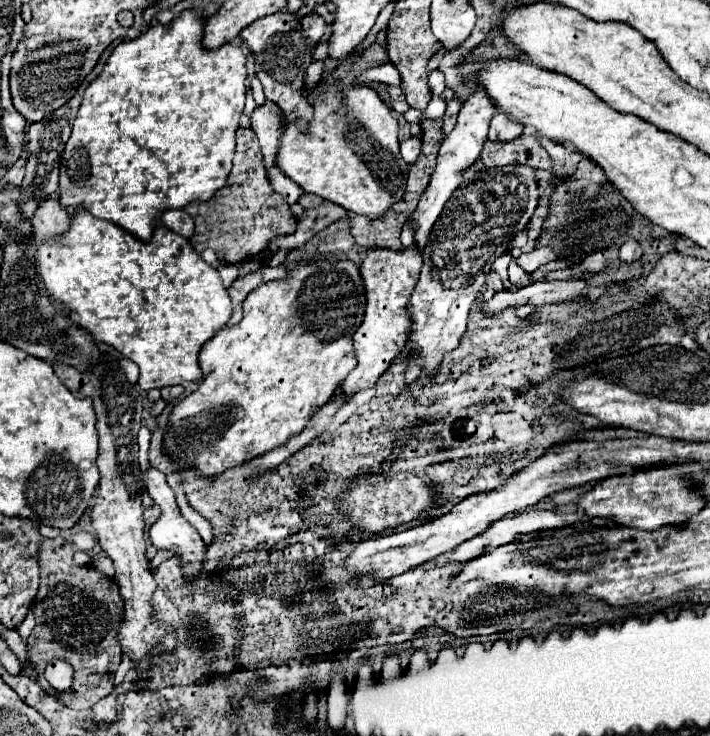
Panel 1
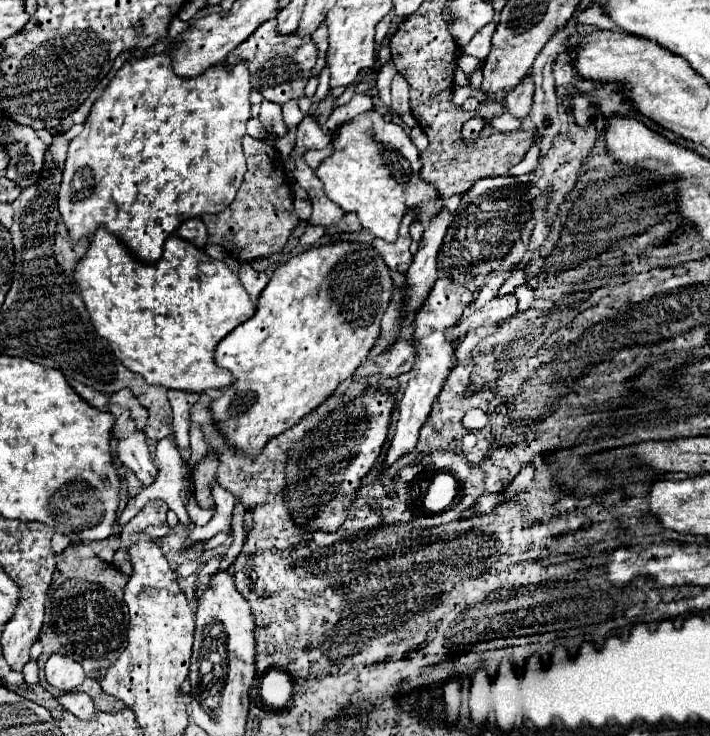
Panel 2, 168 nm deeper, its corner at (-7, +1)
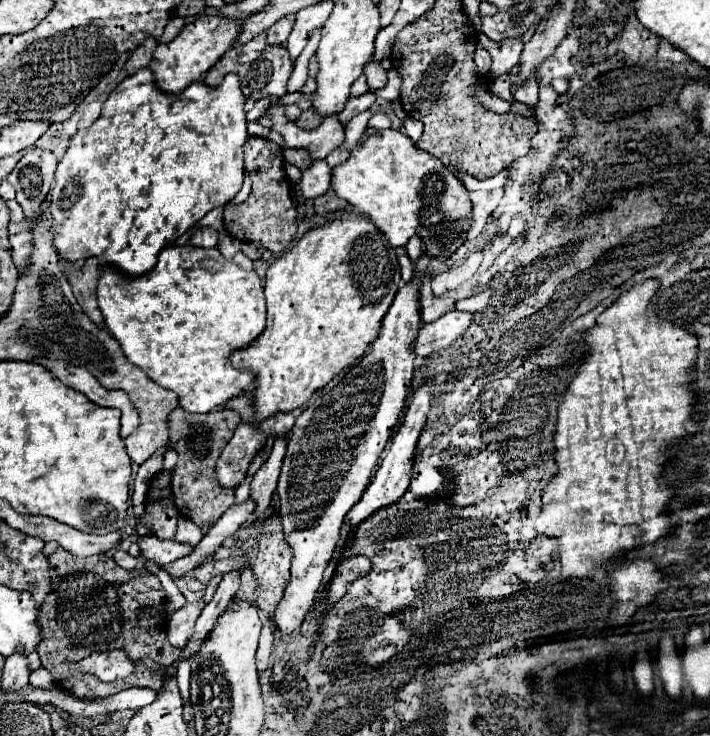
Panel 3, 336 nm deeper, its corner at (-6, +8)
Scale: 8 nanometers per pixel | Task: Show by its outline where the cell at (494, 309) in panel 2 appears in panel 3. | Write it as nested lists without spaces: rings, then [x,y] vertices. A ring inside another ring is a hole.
[[[447,312],[435,322],[423,324],[413,344],[415,354],[429,356],[431,352],[447,348],[469,328],[469,324],[471,324],[471,314],[467,312]]]

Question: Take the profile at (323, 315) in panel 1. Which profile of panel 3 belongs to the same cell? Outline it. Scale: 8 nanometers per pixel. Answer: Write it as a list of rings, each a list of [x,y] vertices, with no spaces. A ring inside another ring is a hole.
[[[355,212],[309,230],[291,250],[281,254],[269,266],[263,286],[267,328],[255,344],[231,356],[235,368],[257,374],[255,418],[303,406],[343,368],[355,366],[379,336],[379,324],[399,282],[397,250],[367,216]]]

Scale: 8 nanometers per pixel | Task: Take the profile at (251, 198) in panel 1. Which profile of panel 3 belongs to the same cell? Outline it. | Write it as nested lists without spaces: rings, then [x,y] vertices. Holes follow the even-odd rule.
[[[249,138],[245,142],[245,168],[253,182],[253,192],[239,206],[225,206],[225,224],[239,240],[261,242],[275,254],[285,252],[297,232],[297,208],[293,204],[289,180],[285,176],[281,146],[267,138]]]

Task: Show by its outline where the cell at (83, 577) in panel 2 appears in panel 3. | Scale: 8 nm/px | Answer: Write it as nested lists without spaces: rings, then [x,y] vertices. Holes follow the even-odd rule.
[[[57,548],[49,556],[49,570],[51,592],[47,594],[39,612],[43,642],[39,644],[37,652],[43,668],[53,674],[59,688],[77,698],[105,698],[125,690],[127,684],[95,684],[97,680],[89,674],[79,676],[77,684],[61,684],[61,670],[67,672],[67,664],[87,658],[93,650],[119,648],[145,666],[147,688],[159,690],[163,680],[159,680],[151,668],[167,668],[181,656],[181,650],[171,646],[167,640],[167,620],[163,620],[163,616],[147,616],[147,620],[139,622],[139,608],[143,608],[143,604],[163,604],[163,600],[167,600],[159,578],[151,572],[123,570],[105,554],[79,558],[63,548]]]

